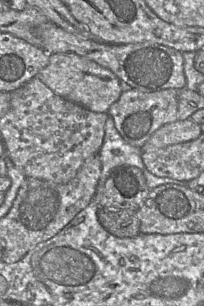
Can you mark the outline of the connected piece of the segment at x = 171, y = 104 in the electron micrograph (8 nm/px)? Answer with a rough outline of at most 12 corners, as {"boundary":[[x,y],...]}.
{"boundary":[[176,89],[121,93],[107,114],[141,148],[178,120]]}

